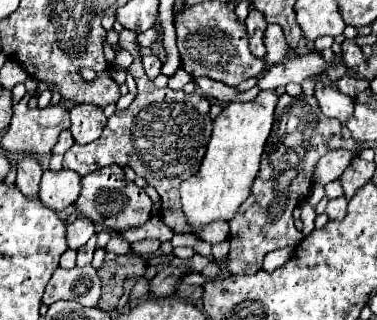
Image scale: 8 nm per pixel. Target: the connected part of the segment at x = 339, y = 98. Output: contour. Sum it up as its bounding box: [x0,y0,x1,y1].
[315,83,353,125]

